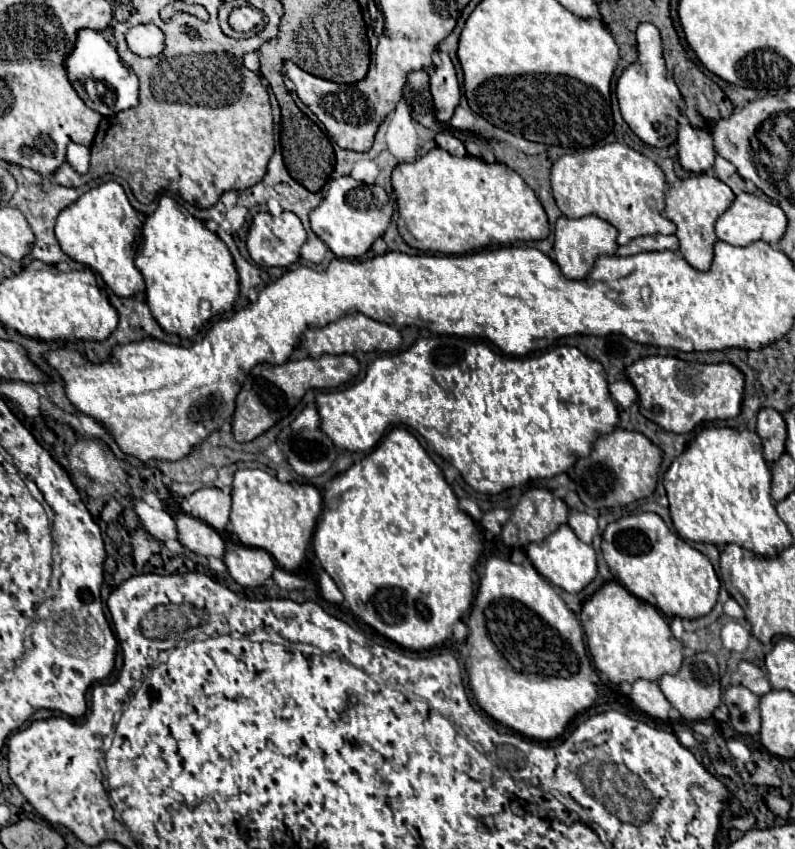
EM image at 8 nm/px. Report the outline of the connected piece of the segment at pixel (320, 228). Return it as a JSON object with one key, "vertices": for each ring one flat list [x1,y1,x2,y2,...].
{"vertices":[[339,176,329,182,329,190,323,202,309,212,311,230,327,244,337,258,361,258,371,244,383,236,393,216,393,204,385,190,377,184,363,184,351,176]]}

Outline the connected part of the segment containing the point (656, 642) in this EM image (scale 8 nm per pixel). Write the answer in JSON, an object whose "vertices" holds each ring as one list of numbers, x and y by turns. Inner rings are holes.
{"vertices":[[607,582,593,594,585,604,580,613,580,622,587,634,587,646,593,660,593,667,597,672,606,677,613,684,629,682,633,684,639,678,645,680,659,680,665,674,677,674,683,662,683,646,673,636,667,618,647,602,641,602,633,594,629,594,619,582]]}

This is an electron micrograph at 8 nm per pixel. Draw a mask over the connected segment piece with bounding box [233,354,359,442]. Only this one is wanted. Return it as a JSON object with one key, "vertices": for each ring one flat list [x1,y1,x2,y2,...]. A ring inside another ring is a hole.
{"vertices":[[323,354,321,358,299,358,299,360,291,360,283,366,271,366,271,364,255,366,249,372,249,376,237,396,237,408,233,414,235,438,239,442,249,442,249,440,257,438,265,430,269,430,275,422,289,416,291,410,299,404,299,400,303,398,303,394,307,390,337,388,337,386,349,382,357,372,359,372,359,362,349,354,341,354,341,356]]}

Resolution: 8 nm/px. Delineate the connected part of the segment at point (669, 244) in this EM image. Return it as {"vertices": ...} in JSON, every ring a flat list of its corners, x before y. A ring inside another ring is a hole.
{"vertices":[[661,234,639,236,639,238,633,238,625,246,619,246,617,256,633,256,633,254,639,254,645,250,673,250,675,252,677,248,679,248,677,236,661,236]]}

